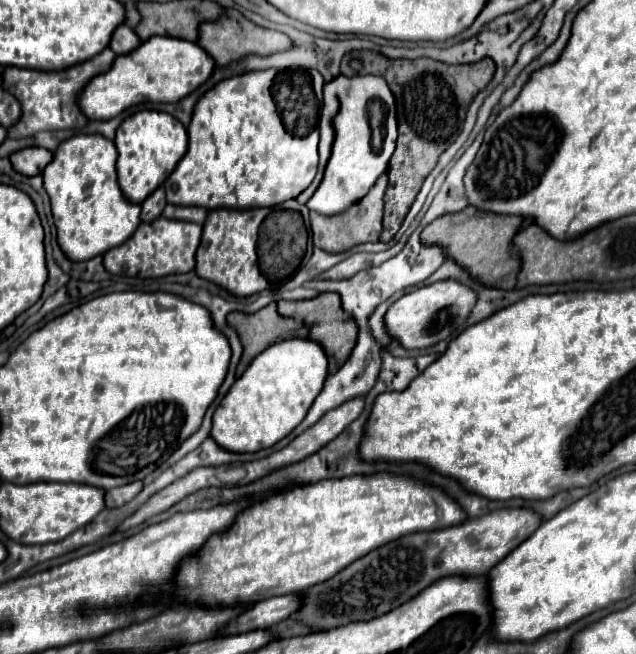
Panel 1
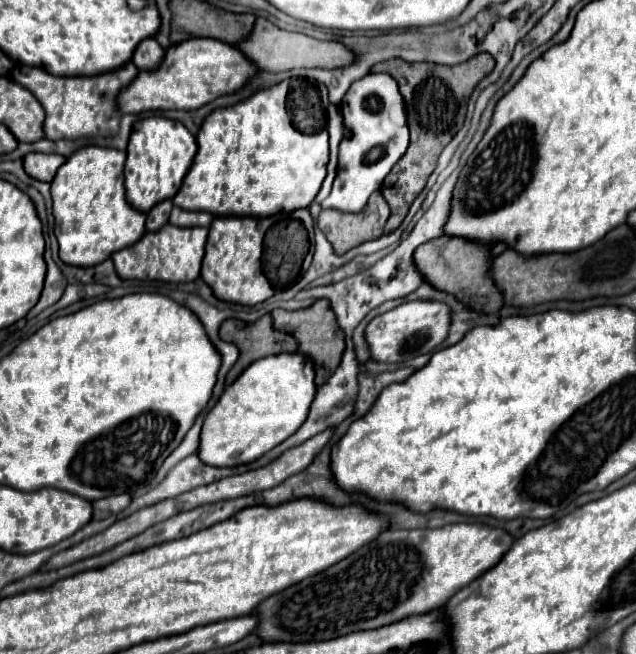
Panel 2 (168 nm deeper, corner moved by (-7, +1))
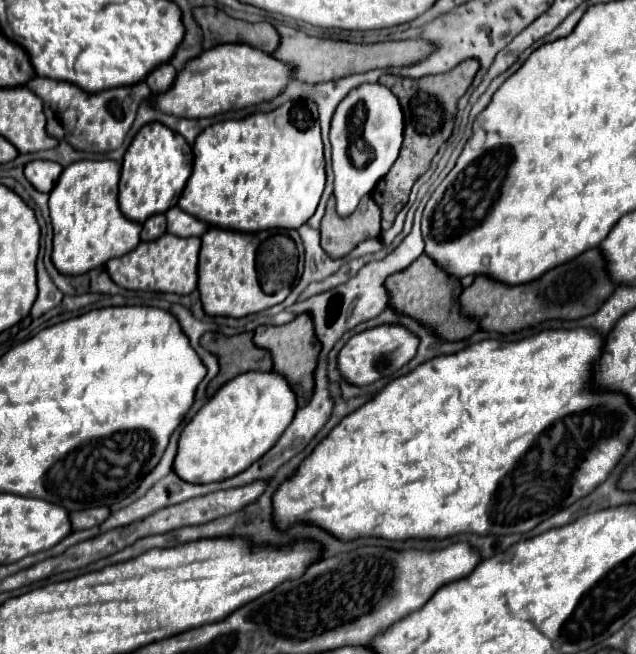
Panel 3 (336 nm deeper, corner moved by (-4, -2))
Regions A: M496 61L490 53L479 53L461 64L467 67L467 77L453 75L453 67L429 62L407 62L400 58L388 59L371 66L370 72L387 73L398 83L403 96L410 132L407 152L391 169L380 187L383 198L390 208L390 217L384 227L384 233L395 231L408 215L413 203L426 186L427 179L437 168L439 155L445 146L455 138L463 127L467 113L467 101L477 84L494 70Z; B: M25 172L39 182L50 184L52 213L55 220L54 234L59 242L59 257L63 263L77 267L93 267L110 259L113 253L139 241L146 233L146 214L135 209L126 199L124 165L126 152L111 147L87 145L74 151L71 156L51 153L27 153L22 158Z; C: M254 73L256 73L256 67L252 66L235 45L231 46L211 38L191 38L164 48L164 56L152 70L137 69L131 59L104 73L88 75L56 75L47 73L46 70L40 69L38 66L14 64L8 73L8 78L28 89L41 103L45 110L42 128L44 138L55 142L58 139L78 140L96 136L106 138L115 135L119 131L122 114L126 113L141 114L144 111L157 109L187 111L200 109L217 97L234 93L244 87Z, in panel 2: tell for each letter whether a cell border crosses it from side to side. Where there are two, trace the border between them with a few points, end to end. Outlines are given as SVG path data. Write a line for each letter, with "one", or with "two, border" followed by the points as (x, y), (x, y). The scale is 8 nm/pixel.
A: one
B: two, border (66, 157), (56, 169), (54, 177), (48, 182)
C: two, border (140, 70), (115, 95), (116, 109), (121, 114)

